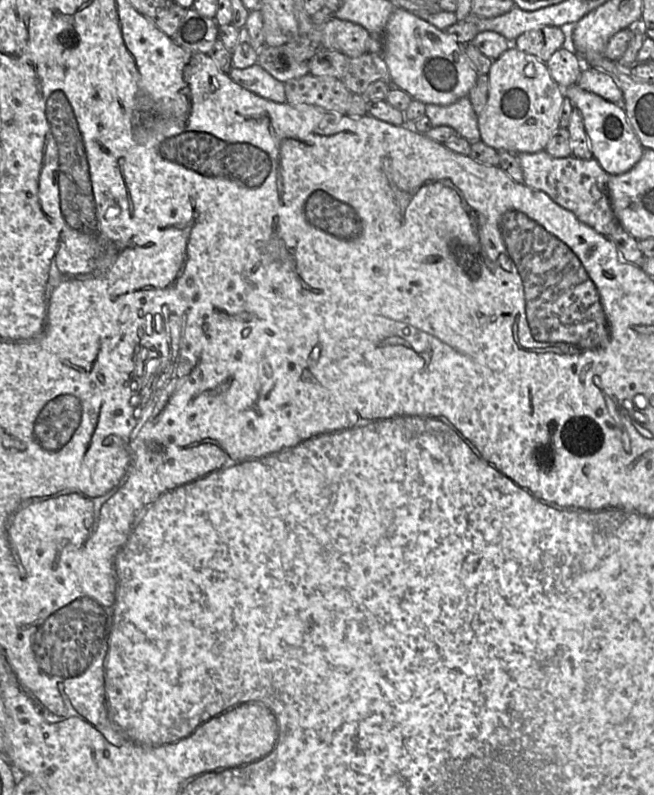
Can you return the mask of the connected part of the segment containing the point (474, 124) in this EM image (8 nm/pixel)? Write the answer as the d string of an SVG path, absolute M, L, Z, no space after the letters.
M468 96L449 105L426 104L425 116L432 127L449 126L471 144L481 140L478 115Z

